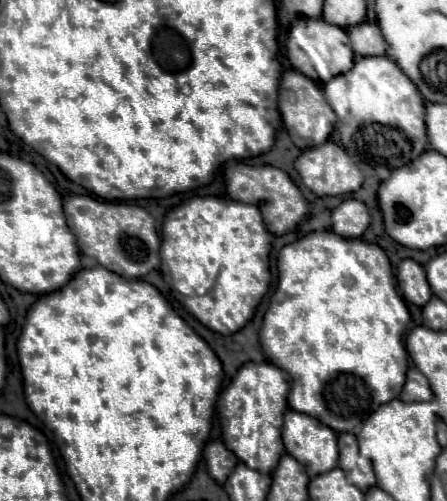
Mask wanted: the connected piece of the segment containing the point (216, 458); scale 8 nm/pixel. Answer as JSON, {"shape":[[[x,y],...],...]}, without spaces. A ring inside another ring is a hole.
{"shape":[[[222,441],[208,443],[204,449],[204,459],[208,465],[208,473],[218,483],[224,483],[226,477],[230,477],[230,473],[234,471],[238,463],[238,457],[234,457],[234,453],[230,453]]]}

